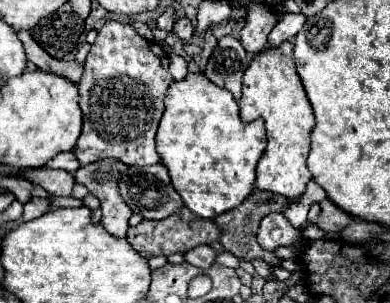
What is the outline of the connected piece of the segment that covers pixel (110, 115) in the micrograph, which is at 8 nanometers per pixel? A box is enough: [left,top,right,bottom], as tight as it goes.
[73,20,173,166]

